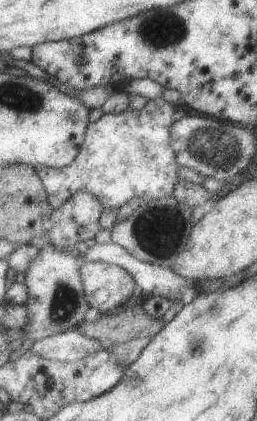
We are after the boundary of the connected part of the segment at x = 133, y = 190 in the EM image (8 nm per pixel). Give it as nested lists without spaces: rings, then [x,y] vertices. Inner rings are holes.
[[[164,98],[150,99],[149,104],[142,110],[136,111],[135,109],[129,109],[127,112],[121,114],[104,113],[102,116],[91,122],[90,128],[87,130],[87,138],[84,142],[84,147],[82,148],[81,154],[65,168],[49,168],[39,165],[36,170],[37,174],[41,176],[42,181],[45,183],[45,188],[47,189],[49,195],[50,205],[56,210],[64,207],[66,202],[69,202],[77,193],[88,192],[91,193],[103,206],[104,211],[110,211],[113,208],[119,208],[126,204],[132,198],[142,199],[143,202],[154,201],[160,198],[171,197],[174,186],[179,182],[178,174],[179,165],[176,162],[176,156],[174,155],[172,148],[172,140],[170,139],[169,131],[172,129],[174,120],[177,118],[180,112],[180,108],[177,105],[169,104],[164,100]]]

